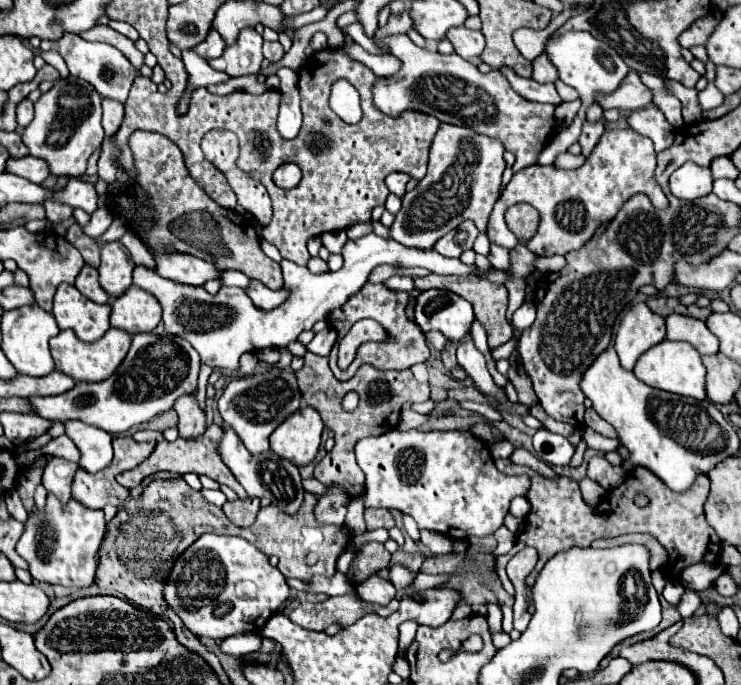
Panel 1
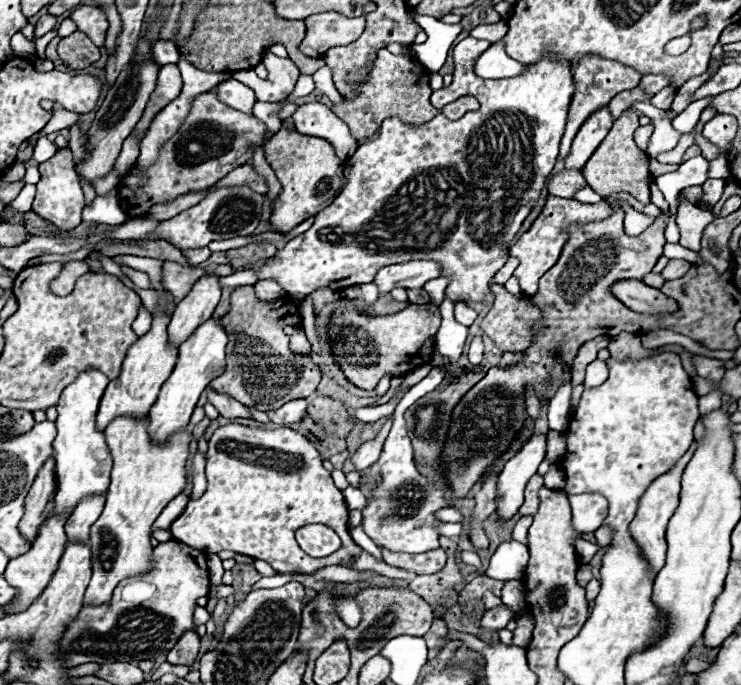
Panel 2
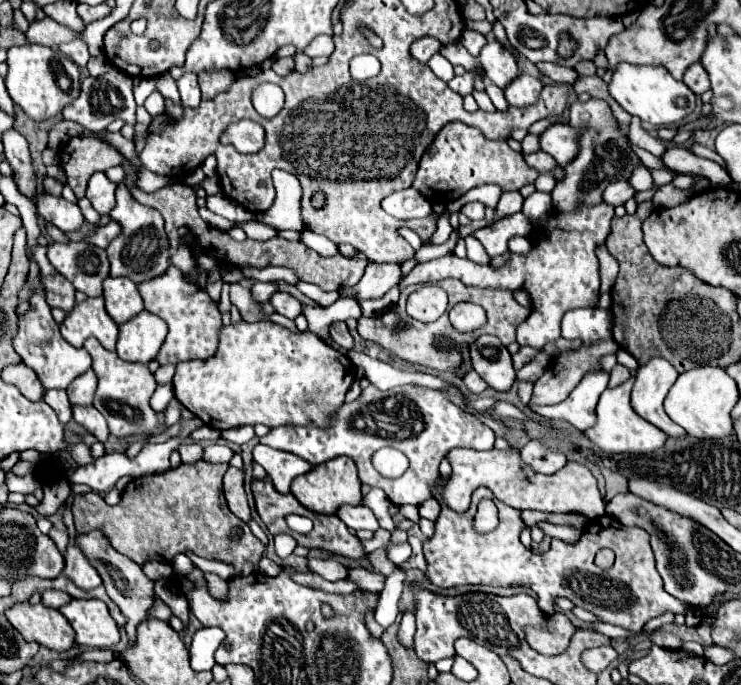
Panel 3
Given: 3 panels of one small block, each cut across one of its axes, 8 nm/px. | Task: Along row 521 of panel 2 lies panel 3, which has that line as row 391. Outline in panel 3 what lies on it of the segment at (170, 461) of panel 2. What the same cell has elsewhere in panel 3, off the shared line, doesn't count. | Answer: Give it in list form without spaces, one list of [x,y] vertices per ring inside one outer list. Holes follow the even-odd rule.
[[[88,338],[84,348],[92,356],[92,370],[98,376],[98,390],[94,396],[94,406],[108,422],[110,434],[116,438],[138,438],[150,434],[150,422],[158,422],[158,412],[152,410],[150,398],[156,390],[154,374],[146,364],[130,364],[118,358],[116,352],[108,352],[100,346],[96,338]]]

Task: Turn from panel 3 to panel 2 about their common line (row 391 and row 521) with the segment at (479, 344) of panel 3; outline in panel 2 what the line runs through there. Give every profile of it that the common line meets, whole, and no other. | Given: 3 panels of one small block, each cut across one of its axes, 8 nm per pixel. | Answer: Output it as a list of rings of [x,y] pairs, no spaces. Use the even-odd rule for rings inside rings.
[[[538,434],[532,436],[512,460],[506,462],[504,470],[498,476],[496,486],[498,520],[506,522],[518,512],[518,508],[524,502],[526,482],[538,472],[544,454],[546,454],[546,436]]]

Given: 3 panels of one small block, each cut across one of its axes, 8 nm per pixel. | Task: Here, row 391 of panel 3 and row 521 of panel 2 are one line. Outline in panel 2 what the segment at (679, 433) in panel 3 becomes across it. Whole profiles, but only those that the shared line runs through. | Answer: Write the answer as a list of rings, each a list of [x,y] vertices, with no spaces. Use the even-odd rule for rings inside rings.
[[[699,419],[694,427],[694,441],[688,451],[662,476],[658,476],[650,488],[644,492],[644,496],[640,498],[640,504],[638,504],[638,512],[636,512],[636,518],[632,520],[630,524],[630,536],[632,540],[638,544],[644,560],[648,562],[650,570],[656,574],[664,562],[666,562],[666,526],[674,514],[674,510],[678,508],[678,496],[680,496],[680,476],[682,476],[682,470],[684,466],[688,464],[689,460],[692,458],[694,451],[697,448],[698,443],[703,439],[705,432],[705,427]]]

